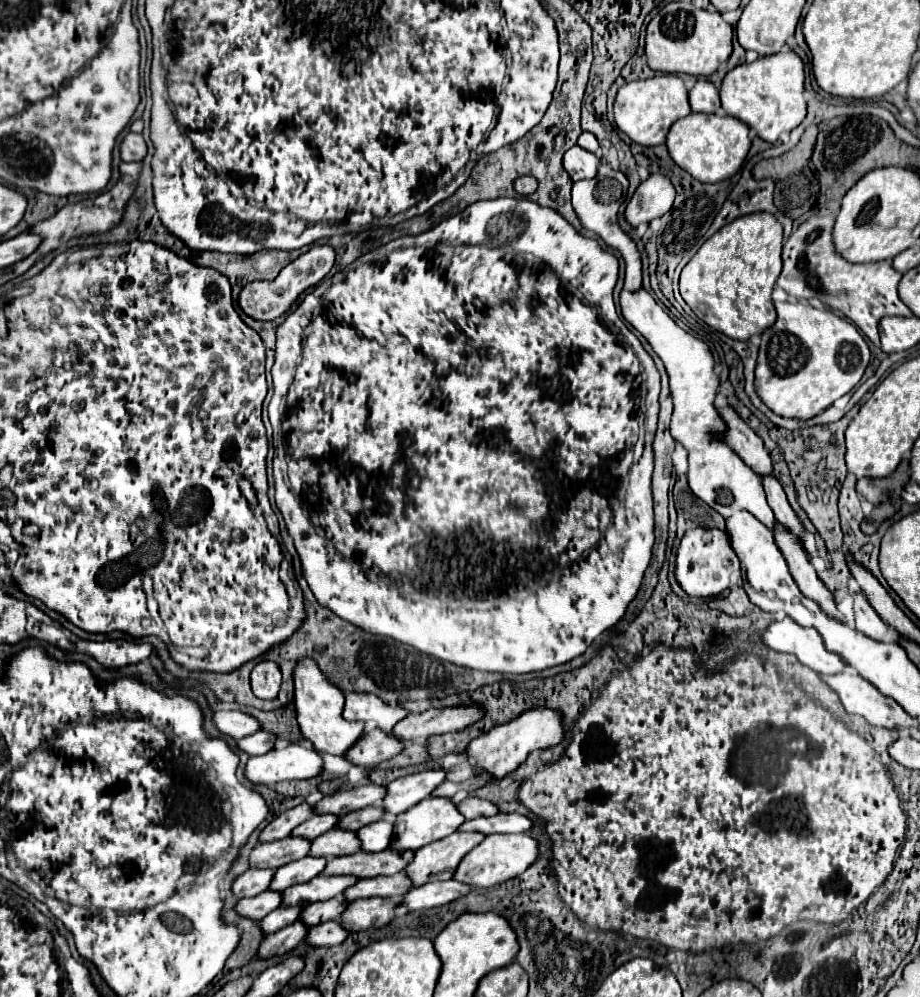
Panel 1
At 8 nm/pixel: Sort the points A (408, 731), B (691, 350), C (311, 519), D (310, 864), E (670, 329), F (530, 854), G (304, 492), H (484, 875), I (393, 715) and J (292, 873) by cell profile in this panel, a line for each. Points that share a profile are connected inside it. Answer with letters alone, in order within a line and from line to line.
A
B E
C G
D J
F H
I

